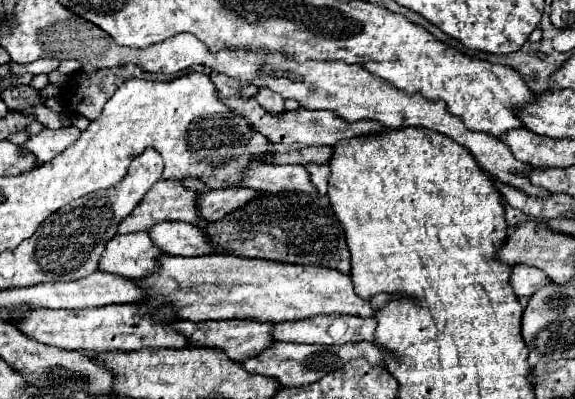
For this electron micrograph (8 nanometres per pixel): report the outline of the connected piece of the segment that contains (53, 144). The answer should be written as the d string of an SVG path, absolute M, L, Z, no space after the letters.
M62 127L58 131L44 129L36 135L30 135L28 141L20 147L20 153L28 151L36 157L38 163L46 163L46 161L54 159L60 151L64 151L64 147L68 147L68 143L74 143L76 135L80 135L80 129L76 129L76 127Z

